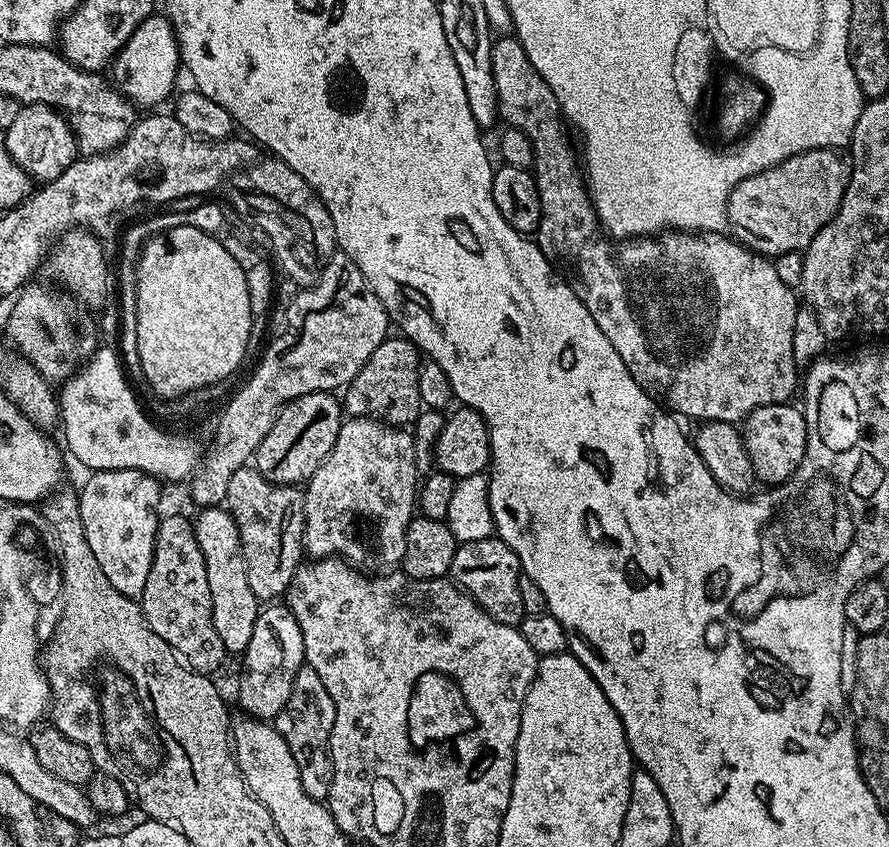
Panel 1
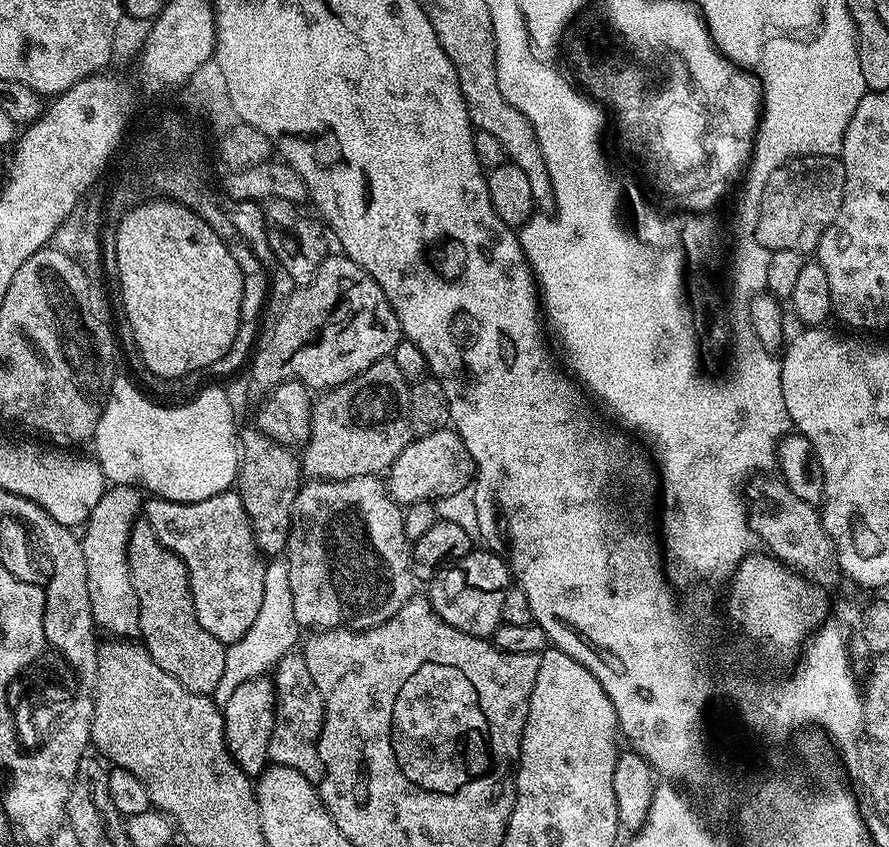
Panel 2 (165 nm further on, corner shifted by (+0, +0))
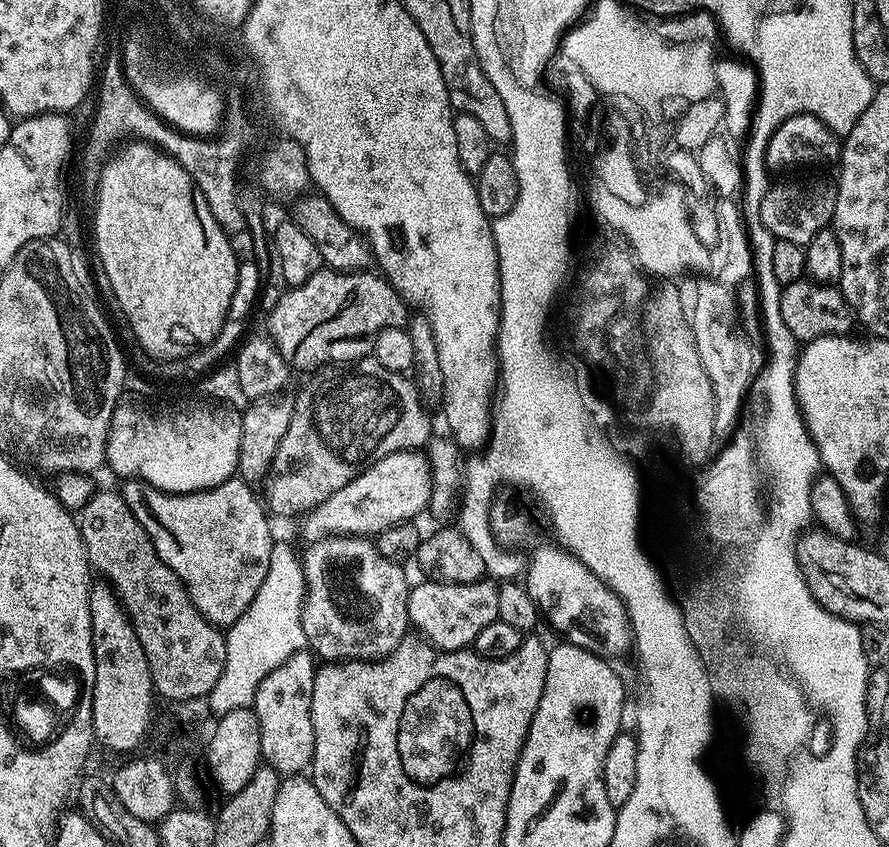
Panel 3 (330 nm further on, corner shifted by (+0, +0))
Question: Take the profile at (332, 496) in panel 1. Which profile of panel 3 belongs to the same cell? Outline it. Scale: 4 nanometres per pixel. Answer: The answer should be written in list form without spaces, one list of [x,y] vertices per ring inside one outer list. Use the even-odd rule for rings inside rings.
[[[329,538],[313,548],[316,549],[302,558],[306,585],[302,622],[307,647],[324,662],[373,662],[389,656],[410,632],[410,583],[407,574],[403,572],[405,569],[392,560],[382,558],[375,543],[368,538]]]

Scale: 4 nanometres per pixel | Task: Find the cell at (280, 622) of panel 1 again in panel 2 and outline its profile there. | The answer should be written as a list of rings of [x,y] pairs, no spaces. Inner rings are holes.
[[[271,679],[247,680],[226,698],[224,713],[224,741],[234,762],[249,778],[259,777],[269,763],[268,747],[276,717],[276,686]]]

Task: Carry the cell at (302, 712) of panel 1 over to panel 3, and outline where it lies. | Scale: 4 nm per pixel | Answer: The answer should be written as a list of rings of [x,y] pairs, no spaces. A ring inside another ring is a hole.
[[[311,651],[295,652],[286,658],[286,662],[270,670],[256,691],[254,711],[260,731],[260,754],[263,763],[278,773],[304,774],[312,767],[314,726],[310,718],[310,706],[317,667]]]

